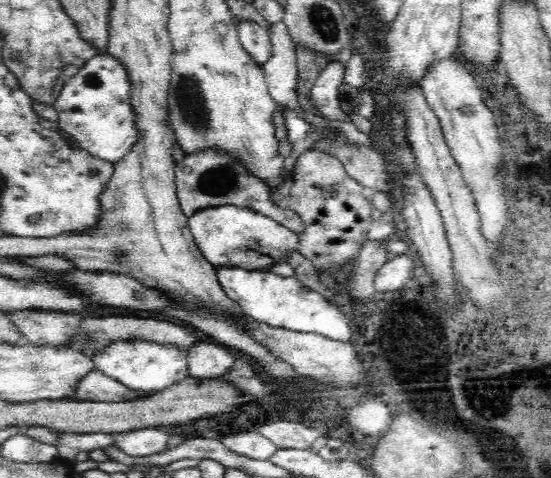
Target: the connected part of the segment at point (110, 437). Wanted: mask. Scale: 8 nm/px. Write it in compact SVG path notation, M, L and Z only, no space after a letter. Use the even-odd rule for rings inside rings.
M62 432L60 435L60 447L57 447L62 459L69 459L81 452L91 452L96 449L116 446L114 444L114 434L110 433L82 433L67 434Z

